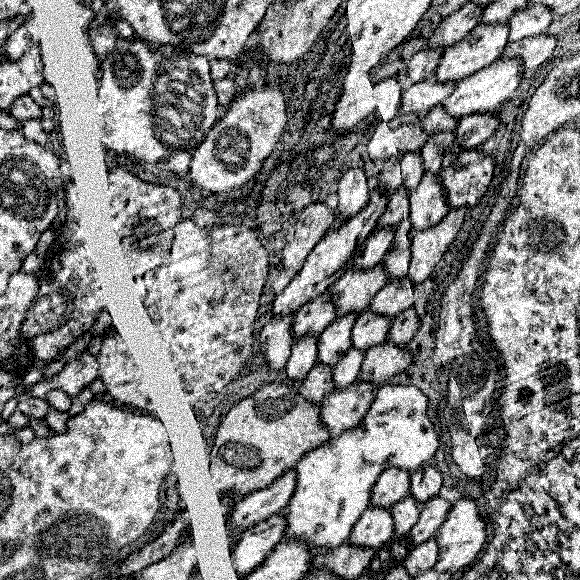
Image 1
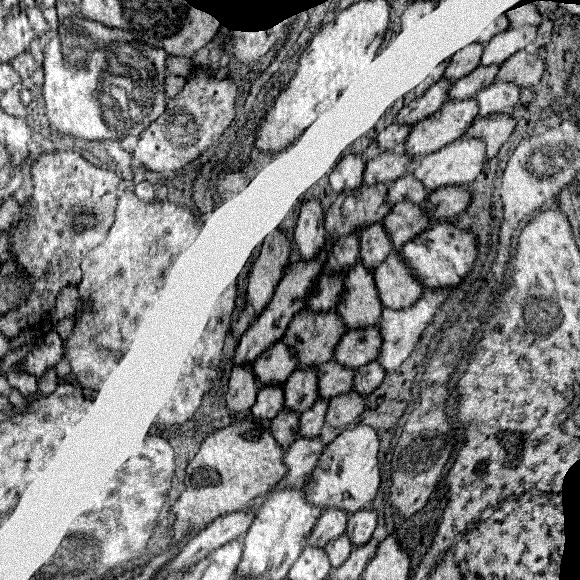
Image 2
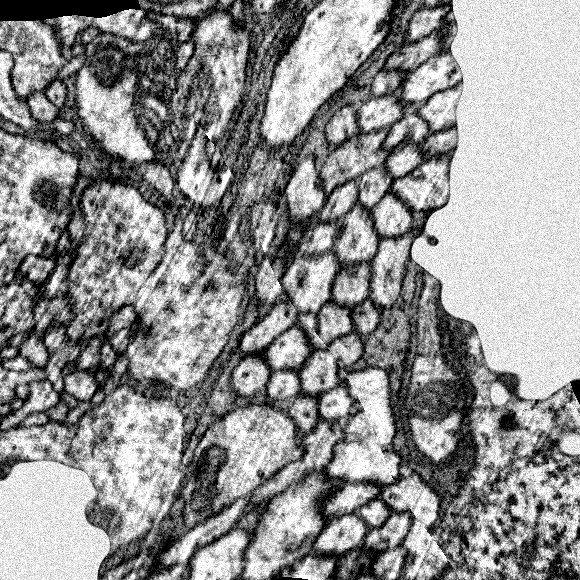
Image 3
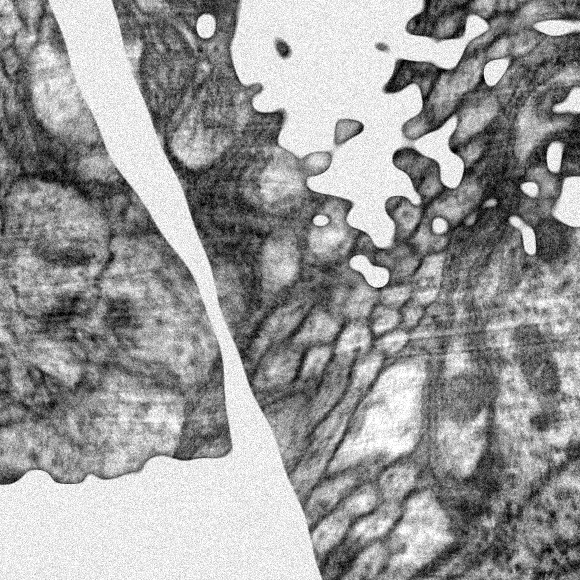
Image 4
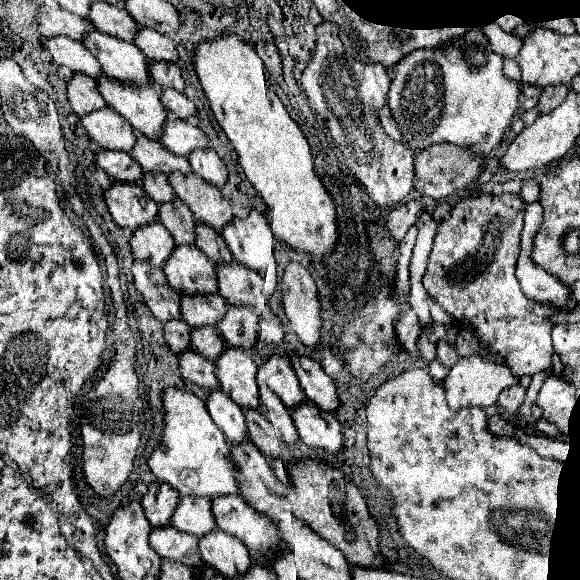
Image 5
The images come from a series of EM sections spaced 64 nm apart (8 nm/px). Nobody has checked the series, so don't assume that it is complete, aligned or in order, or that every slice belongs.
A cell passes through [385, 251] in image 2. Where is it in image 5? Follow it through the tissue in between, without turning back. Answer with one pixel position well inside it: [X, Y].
[174, 215]

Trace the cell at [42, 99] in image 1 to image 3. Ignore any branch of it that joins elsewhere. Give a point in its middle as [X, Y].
[57, 93]

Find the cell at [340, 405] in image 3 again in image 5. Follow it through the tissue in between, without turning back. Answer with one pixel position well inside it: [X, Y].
[224, 413]

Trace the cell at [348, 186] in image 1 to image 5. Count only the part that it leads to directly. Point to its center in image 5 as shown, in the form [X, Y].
[250, 240]

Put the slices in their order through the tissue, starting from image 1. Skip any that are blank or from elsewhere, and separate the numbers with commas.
1, 2, 3, 4, 5

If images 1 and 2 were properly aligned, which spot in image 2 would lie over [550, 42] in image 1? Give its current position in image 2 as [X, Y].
[520, 115]

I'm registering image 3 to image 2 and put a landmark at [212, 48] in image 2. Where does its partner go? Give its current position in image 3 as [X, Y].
[221, 6]

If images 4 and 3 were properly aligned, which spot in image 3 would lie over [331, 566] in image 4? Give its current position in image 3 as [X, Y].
[341, 573]

